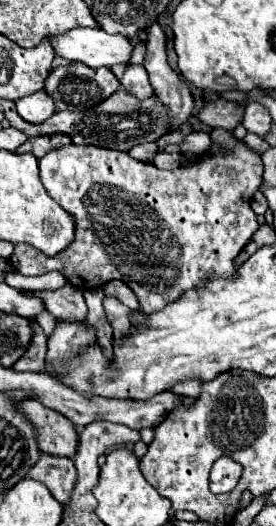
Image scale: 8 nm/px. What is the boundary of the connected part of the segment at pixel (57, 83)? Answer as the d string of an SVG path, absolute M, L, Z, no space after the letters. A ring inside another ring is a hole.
M68 63L64 67L56 67L48 79L46 79L46 93L54 99L56 111L70 111L70 109L92 109L94 105L100 105L104 99L108 99L112 93L120 89L120 81L110 73L108 67L92 69L88 65Z

